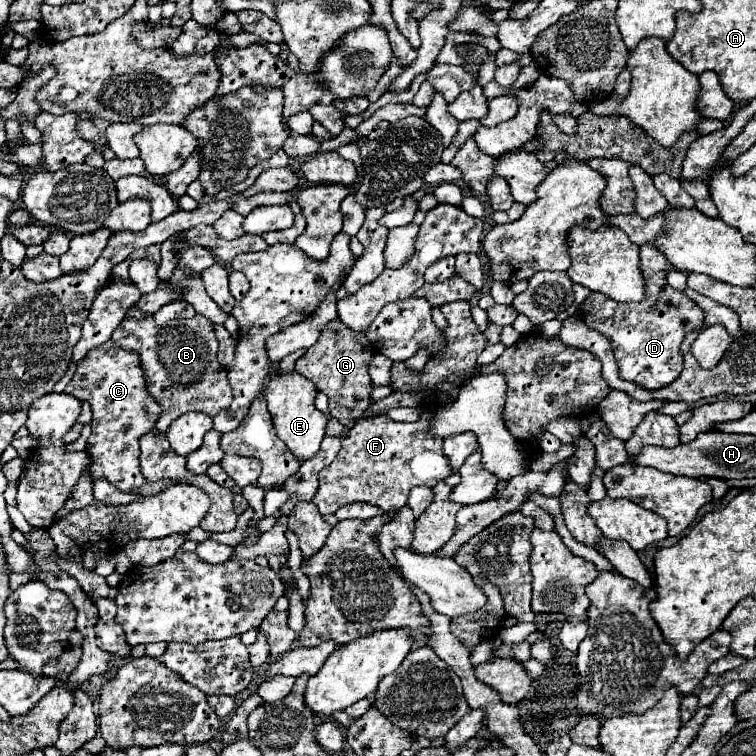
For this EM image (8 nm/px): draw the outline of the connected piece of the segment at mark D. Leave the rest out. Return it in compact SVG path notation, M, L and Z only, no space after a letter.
M645 244L641 246L641 270L647 278L647 292L639 304L619 304L603 294L591 292L579 306L579 318L589 328L609 338L621 378L635 382L647 390L657 390L677 380L683 368L679 344L689 330L701 328L705 318L703 310L691 298L687 298L687 294L667 284L665 266L669 266L667 258L659 254L655 246Z

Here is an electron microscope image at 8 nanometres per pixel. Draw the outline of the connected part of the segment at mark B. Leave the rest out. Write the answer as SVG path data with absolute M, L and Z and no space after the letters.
M131 308L111 340L123 350L135 352L139 356L147 392L163 408L151 430L153 434L163 434L175 418L189 410L215 416L219 410L231 404L233 392L227 380L227 372L217 362L219 344L215 330L205 316L197 314L191 320L175 320L157 326L151 314L143 314Z

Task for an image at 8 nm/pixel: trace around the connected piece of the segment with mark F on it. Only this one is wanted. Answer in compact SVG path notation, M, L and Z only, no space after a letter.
M423 410L421 420L413 424L393 422L387 414L371 414L371 416L359 418L355 426L349 430L347 438L341 440L341 450L335 456L335 462L325 466L319 474L319 490L311 500L319 508L319 512L335 514L337 508L357 502L357 500L375 504L383 508L383 512L389 512L393 508L401 508L403 504L407 504L407 496L411 488L415 486L433 488L437 482L453 474L453 470L449 470L451 466L447 464L447 456L443 454L443 440L431 438L431 434L427 434L427 412L429 410Z

